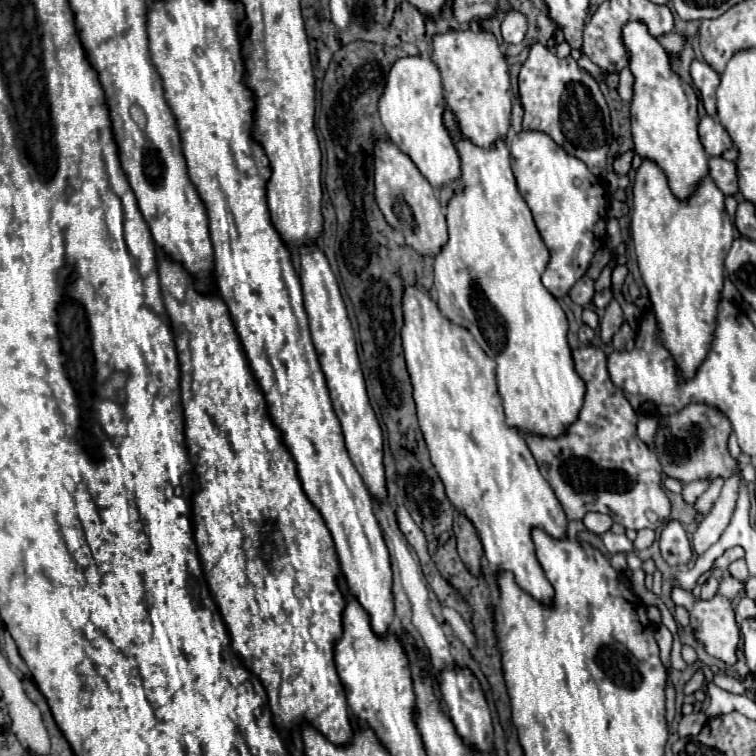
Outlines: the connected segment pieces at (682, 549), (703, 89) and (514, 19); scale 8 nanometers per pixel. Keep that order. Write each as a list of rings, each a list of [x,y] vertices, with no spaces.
[[[667,521],[667,525],[661,531],[661,553],[663,559],[669,565],[685,565],[693,557],[691,541],[687,539],[687,533],[679,521]]]
[[[693,61],[691,79],[693,79],[693,85],[699,89],[707,115],[715,117],[715,113],[717,113],[715,111],[715,91],[719,87],[719,75],[705,61]]]
[[[509,11],[501,23],[505,43],[521,43],[527,33],[527,17],[519,11]]]

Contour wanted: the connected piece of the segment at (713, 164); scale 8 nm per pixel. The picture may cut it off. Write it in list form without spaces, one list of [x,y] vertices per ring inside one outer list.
[[[711,157],[709,159],[709,171],[711,171],[711,179],[721,189],[723,195],[735,195],[739,191],[735,165],[731,161],[727,161],[723,157]]]

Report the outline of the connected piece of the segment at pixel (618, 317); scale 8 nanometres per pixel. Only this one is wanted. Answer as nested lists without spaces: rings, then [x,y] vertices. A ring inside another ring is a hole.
[[[613,299],[613,301],[607,305],[607,313],[605,313],[603,321],[601,321],[601,339],[603,339],[605,343],[609,343],[611,337],[613,337],[613,333],[621,327],[621,323],[623,323],[623,313],[621,313],[619,303]]]

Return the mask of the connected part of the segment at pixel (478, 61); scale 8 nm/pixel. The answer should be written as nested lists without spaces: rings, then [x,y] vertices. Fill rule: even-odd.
[[[449,31],[435,35],[433,61],[439,65],[445,101],[455,115],[461,137],[483,149],[491,149],[497,139],[505,139],[511,125],[509,67],[493,33]]]

